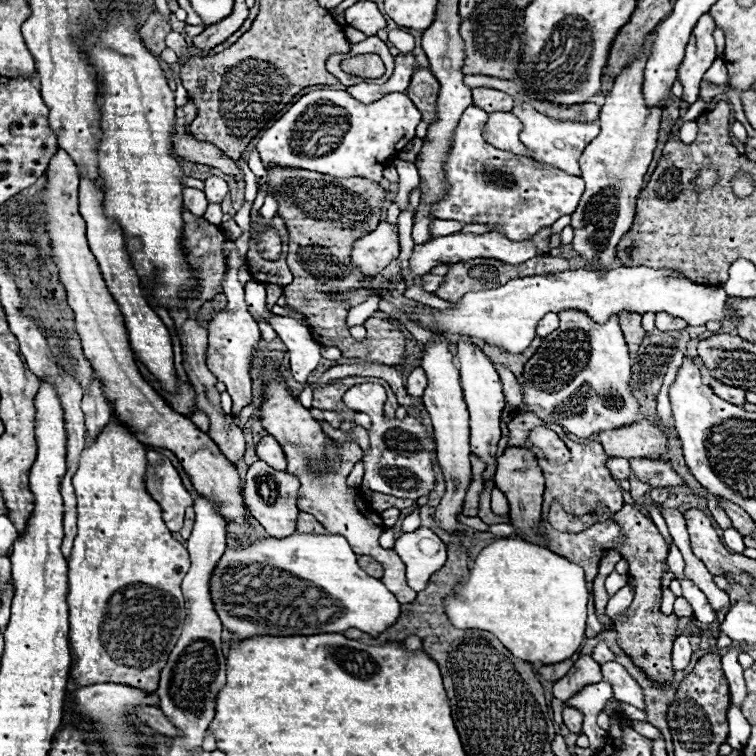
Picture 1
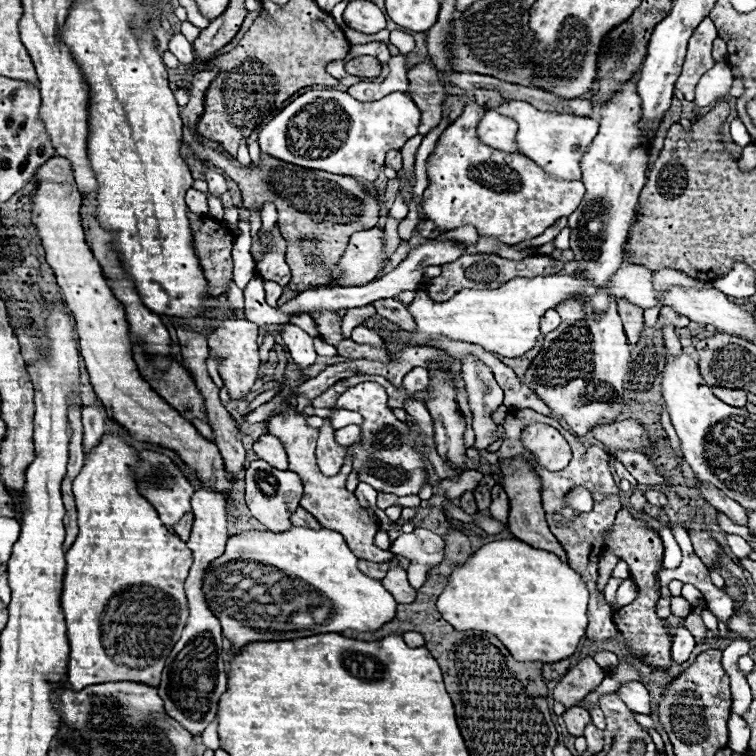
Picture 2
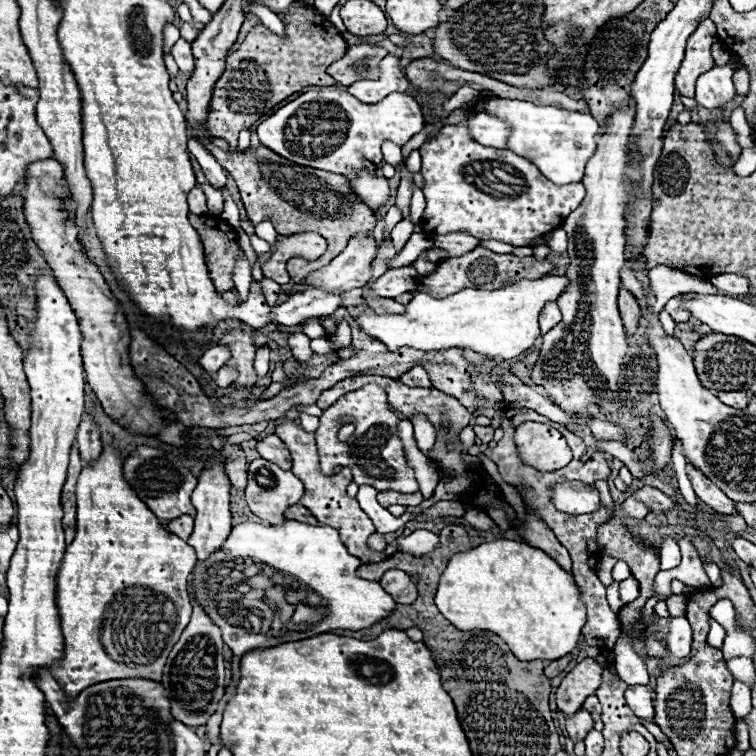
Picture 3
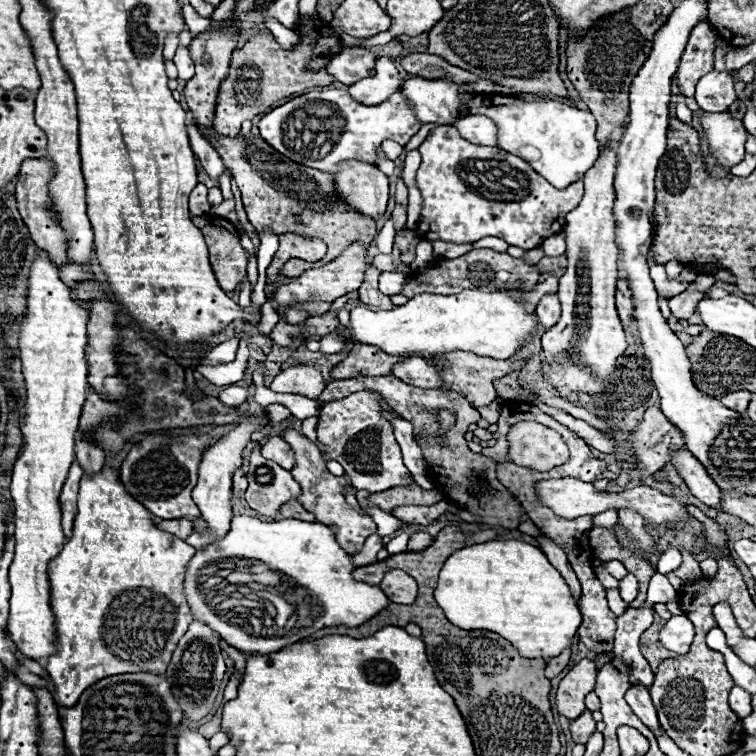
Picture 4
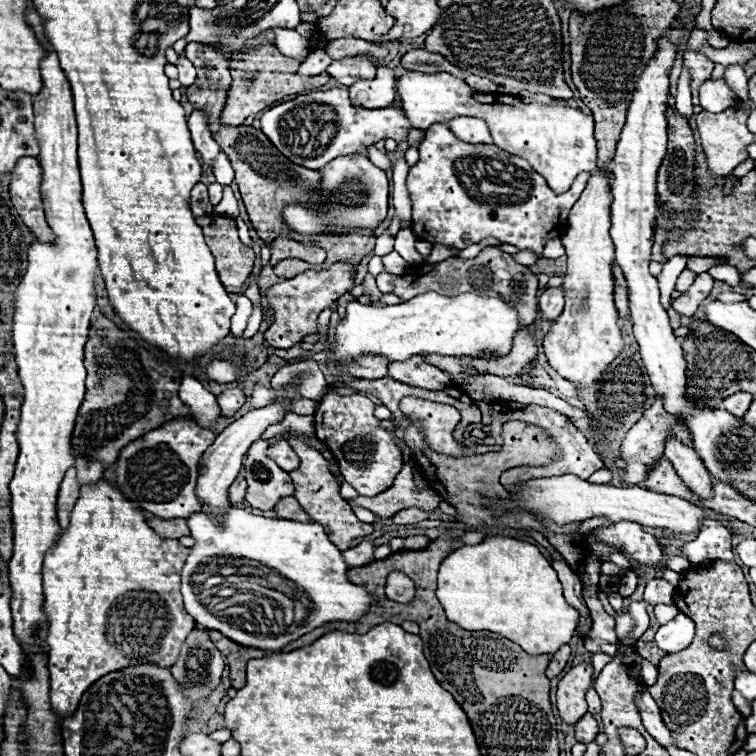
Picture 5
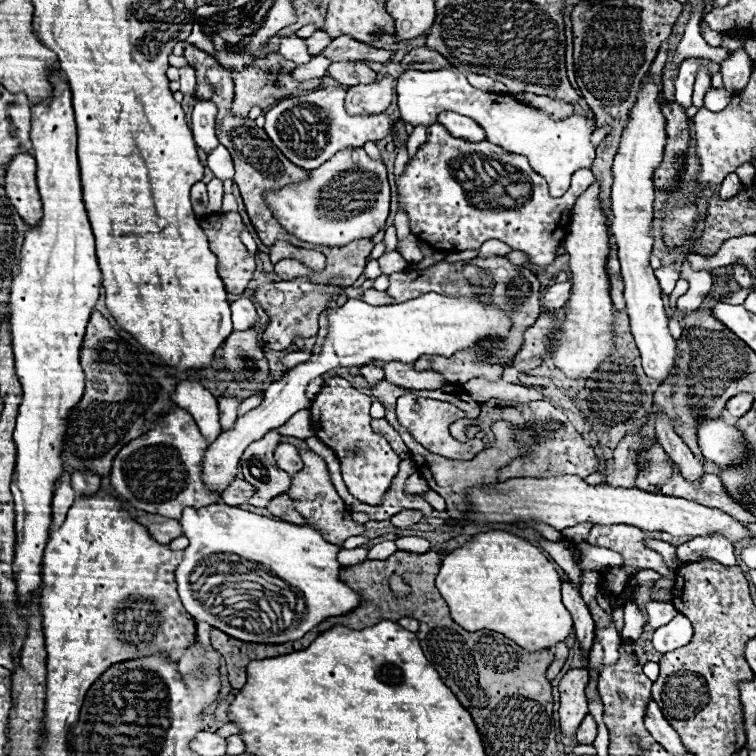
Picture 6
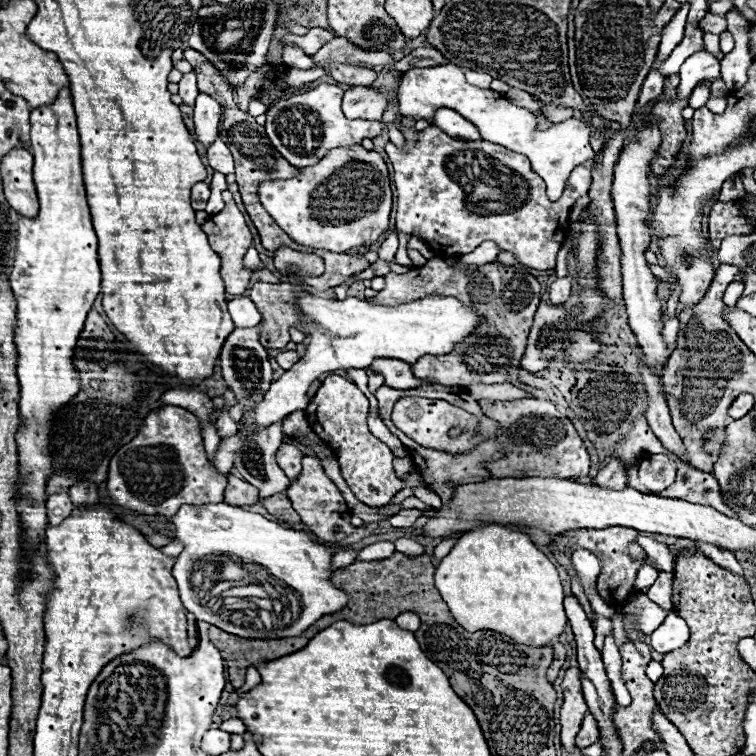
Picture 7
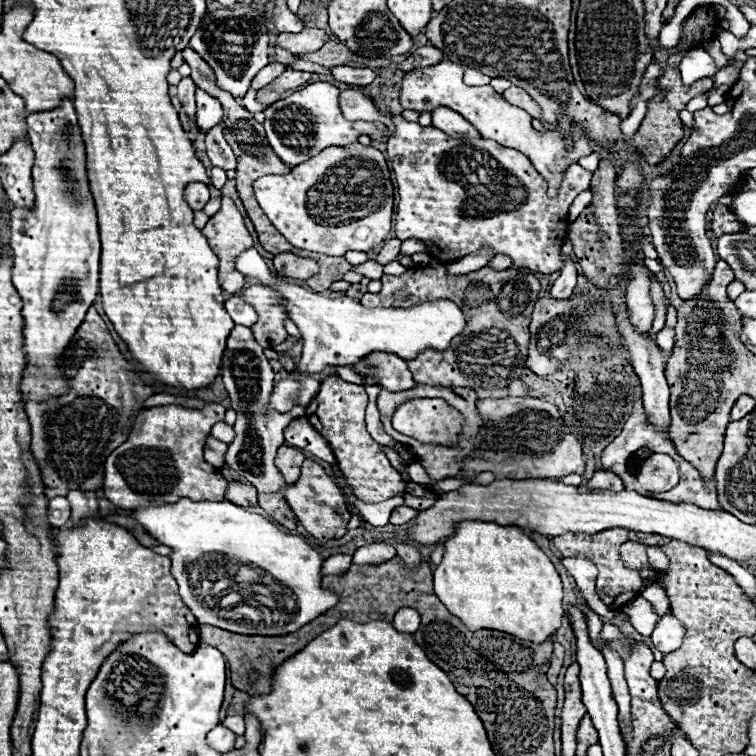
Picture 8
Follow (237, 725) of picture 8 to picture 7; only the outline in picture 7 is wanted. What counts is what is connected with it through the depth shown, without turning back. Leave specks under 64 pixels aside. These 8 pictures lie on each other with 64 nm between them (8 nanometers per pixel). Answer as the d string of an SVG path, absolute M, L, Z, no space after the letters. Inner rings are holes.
M230 718L230 720L226 720L226 722L222 722L222 726L220 726L220 730L224 730L224 732L228 732L228 734L244 734L244 732L246 732L246 728L244 728L244 724L242 724L242 720L238 720L238 718Z

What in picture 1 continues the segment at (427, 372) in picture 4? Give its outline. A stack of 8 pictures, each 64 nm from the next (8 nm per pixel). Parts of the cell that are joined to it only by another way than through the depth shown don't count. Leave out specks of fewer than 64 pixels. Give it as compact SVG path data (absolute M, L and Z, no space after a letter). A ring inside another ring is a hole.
M416 368L406 380L406 390L410 396L422 396L424 388L426 388L426 374L422 368Z

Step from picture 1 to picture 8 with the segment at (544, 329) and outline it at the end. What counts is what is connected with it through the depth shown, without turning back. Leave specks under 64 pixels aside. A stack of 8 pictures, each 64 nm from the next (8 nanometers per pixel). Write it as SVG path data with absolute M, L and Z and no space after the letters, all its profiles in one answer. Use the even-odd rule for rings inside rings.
M566 258L558 280L550 286L550 296L554 300L564 300L564 298L568 300L568 296L572 296L574 288L576 288L576 268L574 268L574 262L570 258Z

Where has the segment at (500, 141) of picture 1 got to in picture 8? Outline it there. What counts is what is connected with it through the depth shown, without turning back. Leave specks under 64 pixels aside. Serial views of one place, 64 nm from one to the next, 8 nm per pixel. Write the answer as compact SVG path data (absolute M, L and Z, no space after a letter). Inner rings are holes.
M436 108L432 112L432 126L446 132L448 136L464 136L464 138L478 138L480 134L476 132L476 128L472 128L472 124L468 124L468 120L464 120L458 112L452 112L450 108Z

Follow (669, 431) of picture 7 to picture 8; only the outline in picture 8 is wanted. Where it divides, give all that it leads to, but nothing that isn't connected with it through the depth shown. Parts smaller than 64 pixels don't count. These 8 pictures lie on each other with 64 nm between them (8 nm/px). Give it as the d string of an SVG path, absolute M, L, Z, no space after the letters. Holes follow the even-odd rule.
M622 304L620 306L620 312L618 312L618 330L624 334L626 338L626 344L628 344L628 350L630 350L630 356L632 356L632 364L634 364L634 372L638 374L640 378L640 384L642 384L642 400L644 400L644 410L646 410L646 416L650 418L650 424L660 430L668 440L670 440L670 434L668 434L668 424L670 424L670 410L668 410L668 396L670 396L670 390L668 390L668 384L666 384L666 378L664 378L664 358L662 358L662 352L660 348L648 340L646 336L638 334L634 330L634 326L630 324L630 318L628 318L628 310L626 306Z

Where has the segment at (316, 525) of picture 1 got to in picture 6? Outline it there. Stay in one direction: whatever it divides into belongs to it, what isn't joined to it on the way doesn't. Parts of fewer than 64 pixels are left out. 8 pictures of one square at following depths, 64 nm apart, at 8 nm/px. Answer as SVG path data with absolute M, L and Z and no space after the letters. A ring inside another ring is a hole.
M282 494L282 496L276 496L270 504L268 504L268 510L278 516L280 520L288 520L292 524L306 524L304 516L294 508L294 500L288 496L288 494Z

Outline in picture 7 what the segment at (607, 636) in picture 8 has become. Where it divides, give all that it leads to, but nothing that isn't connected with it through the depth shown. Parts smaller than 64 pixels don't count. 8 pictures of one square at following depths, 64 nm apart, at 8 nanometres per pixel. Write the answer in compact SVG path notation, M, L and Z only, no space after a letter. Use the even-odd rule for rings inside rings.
M593 611L594 620L596 621L596 629L594 630L594 646L600 652L603 649L604 638L613 631L611 618L599 615Z

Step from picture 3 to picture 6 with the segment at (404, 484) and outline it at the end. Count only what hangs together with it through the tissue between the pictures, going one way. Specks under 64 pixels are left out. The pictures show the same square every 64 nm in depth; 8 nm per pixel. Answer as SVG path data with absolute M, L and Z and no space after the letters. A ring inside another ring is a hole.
M330 378L310 408L312 426L316 436L338 456L342 466L342 478L352 496L366 504L380 504L382 496L388 492L392 478L398 472L400 456L392 450L388 440L370 428L372 400L366 394L356 392L344 378Z

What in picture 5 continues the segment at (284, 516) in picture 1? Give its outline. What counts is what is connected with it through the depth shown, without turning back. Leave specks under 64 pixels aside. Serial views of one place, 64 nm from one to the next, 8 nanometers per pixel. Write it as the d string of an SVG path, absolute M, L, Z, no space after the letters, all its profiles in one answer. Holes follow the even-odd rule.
M270 440L254 442L244 462L244 478L248 480L246 500L258 510L272 510L276 506L276 500L284 496L294 496L296 492L288 472L284 472L274 460L266 456L266 448L270 444Z

